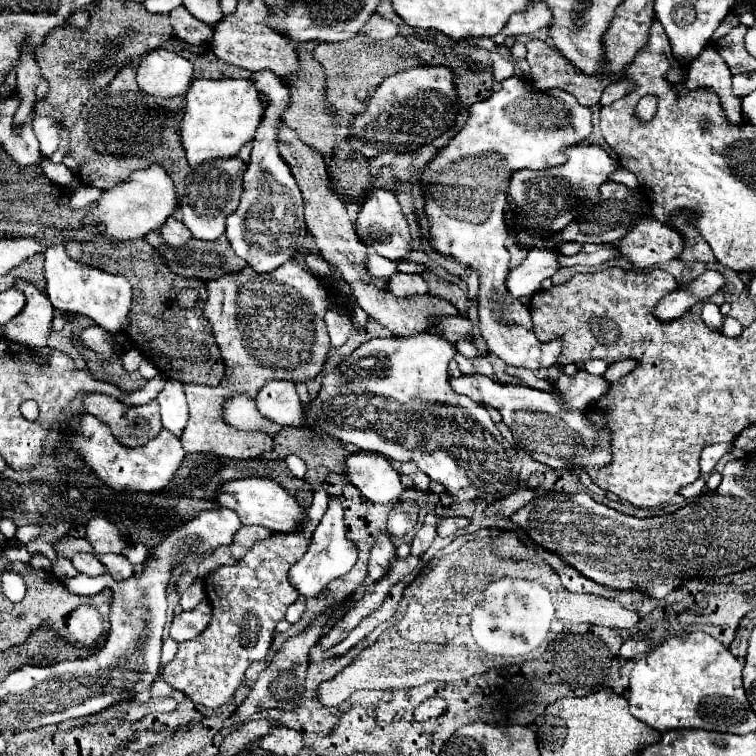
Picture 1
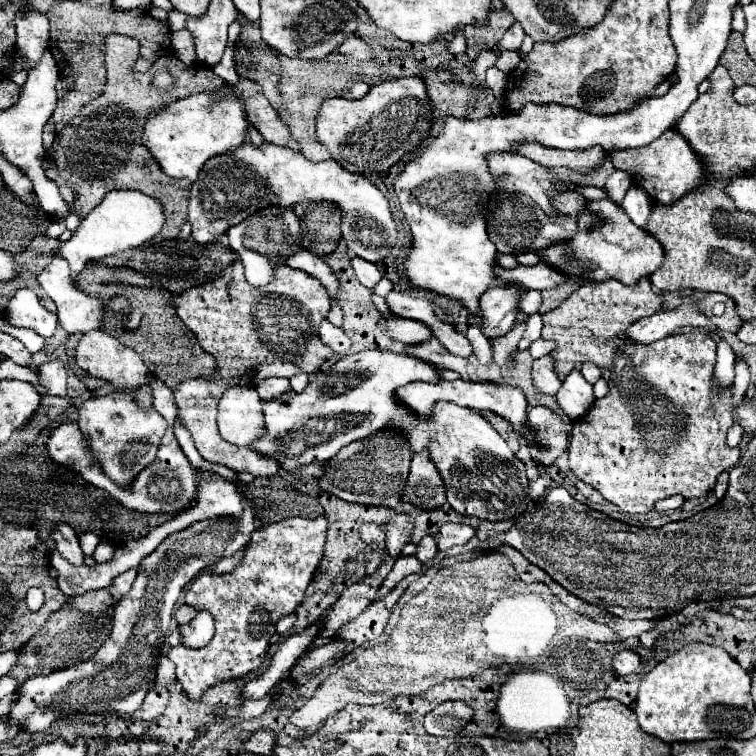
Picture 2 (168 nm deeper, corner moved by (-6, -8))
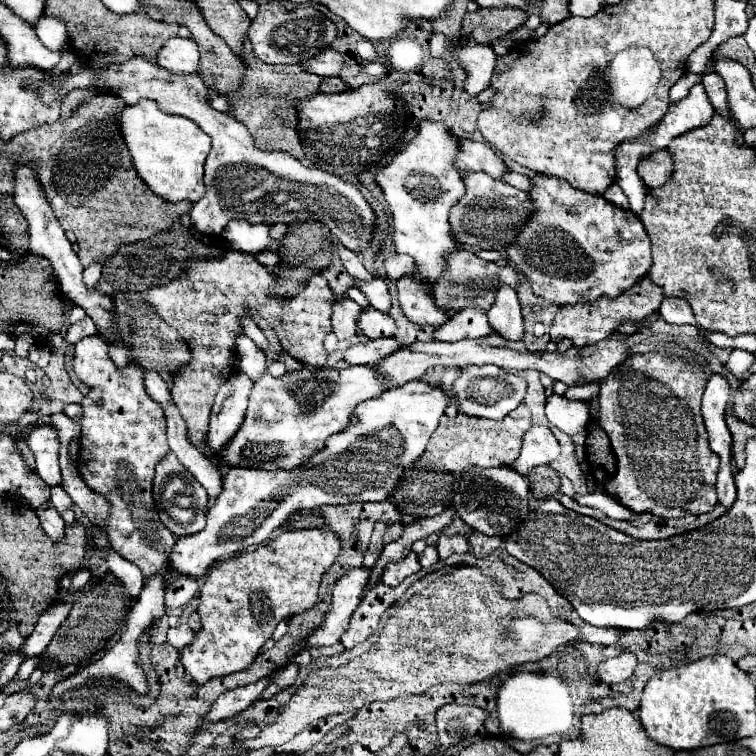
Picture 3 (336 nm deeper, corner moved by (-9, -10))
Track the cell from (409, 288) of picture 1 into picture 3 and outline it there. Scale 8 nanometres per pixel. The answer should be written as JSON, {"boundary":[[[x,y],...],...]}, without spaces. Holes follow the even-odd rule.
{"boundary":[[[339,298],[333,306],[333,334],[339,340],[347,340],[357,330],[357,318],[363,312],[363,308],[353,302],[351,298]]]}

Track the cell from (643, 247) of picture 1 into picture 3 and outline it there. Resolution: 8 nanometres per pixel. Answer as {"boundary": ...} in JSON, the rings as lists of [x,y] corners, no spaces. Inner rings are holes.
{"boundary":[[[535,176],[535,188],[529,192],[531,200],[535,202],[537,212],[531,216],[529,224],[519,234],[517,242],[507,248],[507,258],[525,274],[531,282],[535,294],[543,296],[549,304],[577,304],[577,302],[591,302],[601,294],[609,298],[619,296],[621,292],[629,290],[637,280],[647,276],[653,260],[651,260],[651,242],[641,224],[641,220],[631,212],[623,210],[603,196],[587,194],[575,190],[565,180],[555,176]]]}

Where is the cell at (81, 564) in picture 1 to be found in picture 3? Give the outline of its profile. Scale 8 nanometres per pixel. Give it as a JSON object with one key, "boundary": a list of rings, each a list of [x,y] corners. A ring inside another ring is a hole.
{"boundary":[[[51,502],[37,508],[37,514],[39,514],[43,530],[47,532],[47,536],[51,540],[61,540],[65,536],[65,522],[63,522],[61,514],[55,510],[55,506]]]}

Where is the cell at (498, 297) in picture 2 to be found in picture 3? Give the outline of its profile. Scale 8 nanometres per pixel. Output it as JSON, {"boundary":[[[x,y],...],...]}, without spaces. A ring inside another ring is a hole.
{"boundary":[[[465,308],[451,316],[445,326],[439,326],[435,332],[435,340],[441,342],[459,342],[463,338],[483,338],[493,334],[495,330],[487,322],[487,312],[479,312],[479,308]]]}

